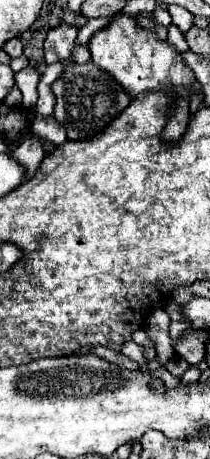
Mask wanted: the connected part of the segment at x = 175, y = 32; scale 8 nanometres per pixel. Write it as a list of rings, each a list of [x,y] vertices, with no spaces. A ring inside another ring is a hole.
[[[170,25],[170,27],[168,27],[168,43],[174,45],[180,53],[184,53],[184,49],[188,49],[186,39],[184,39],[182,31],[180,31],[176,25]]]

